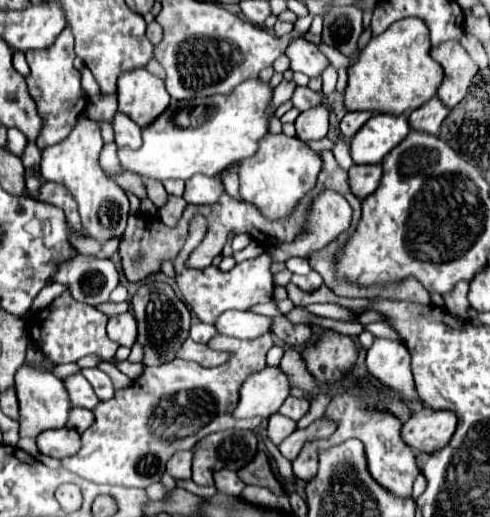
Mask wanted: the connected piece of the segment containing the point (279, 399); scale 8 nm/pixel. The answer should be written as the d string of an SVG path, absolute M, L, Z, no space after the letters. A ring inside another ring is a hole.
M264 367L244 381L240 389L240 401L232 415L236 419L268 419L270 415L278 413L290 389L290 381L278 367Z

